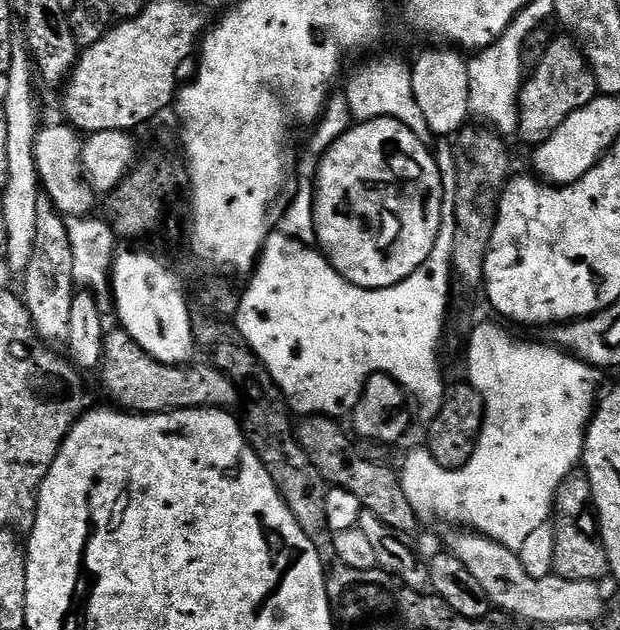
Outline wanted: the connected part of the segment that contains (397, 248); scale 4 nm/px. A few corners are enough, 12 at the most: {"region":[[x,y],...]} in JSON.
{"region":[[356,123],[318,161],[318,247],[362,288],[413,274],[441,230],[432,149]]}

